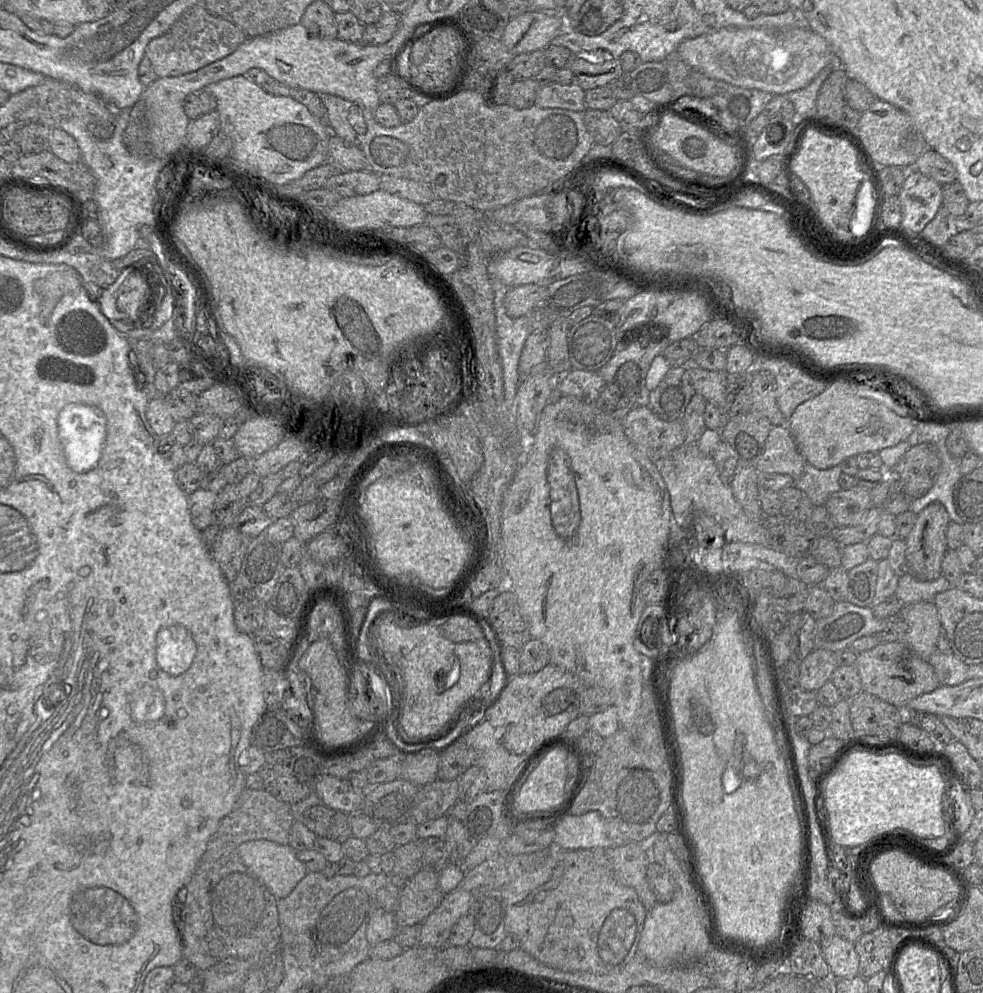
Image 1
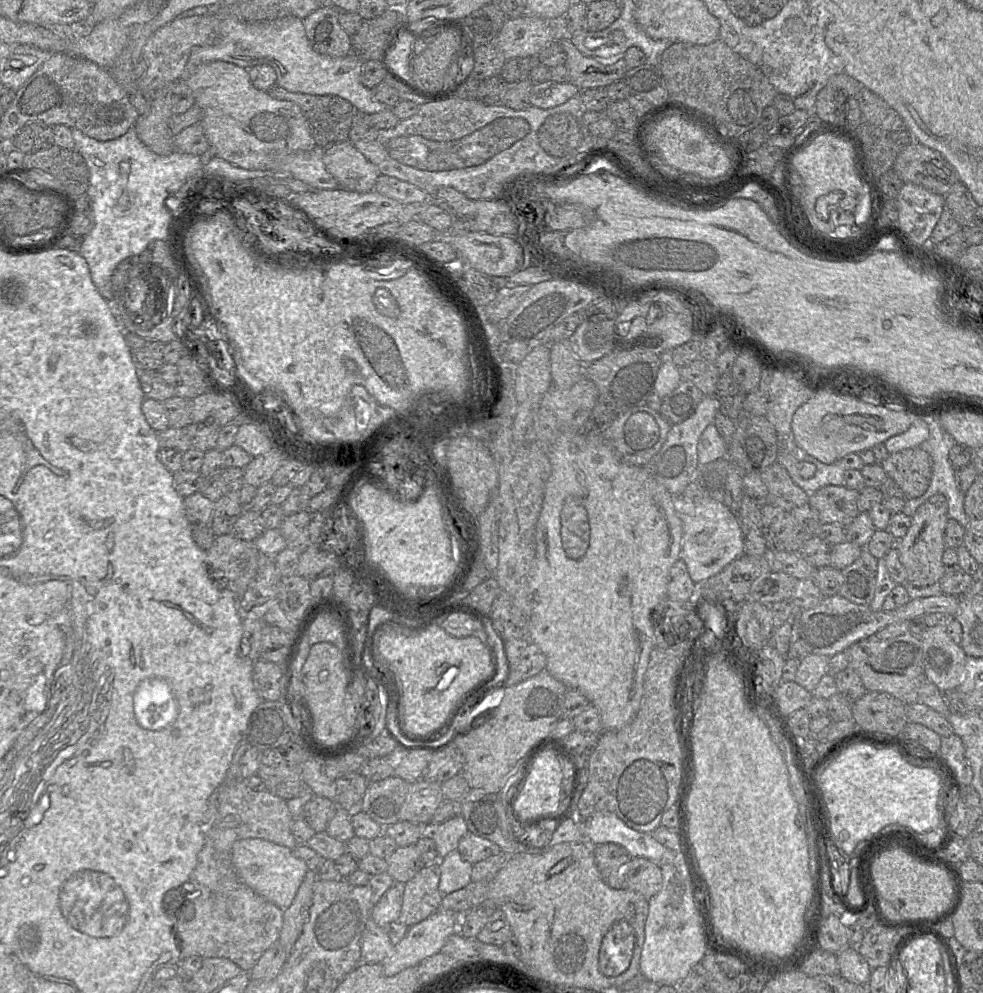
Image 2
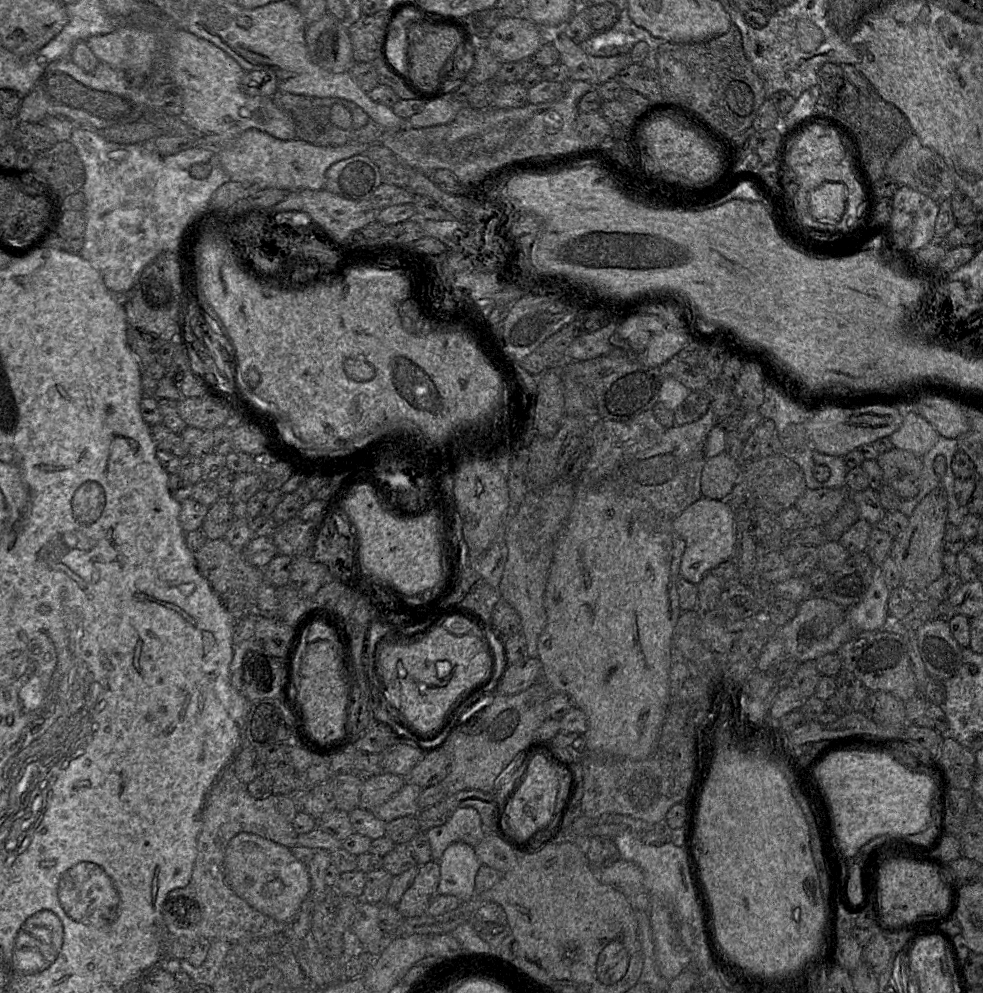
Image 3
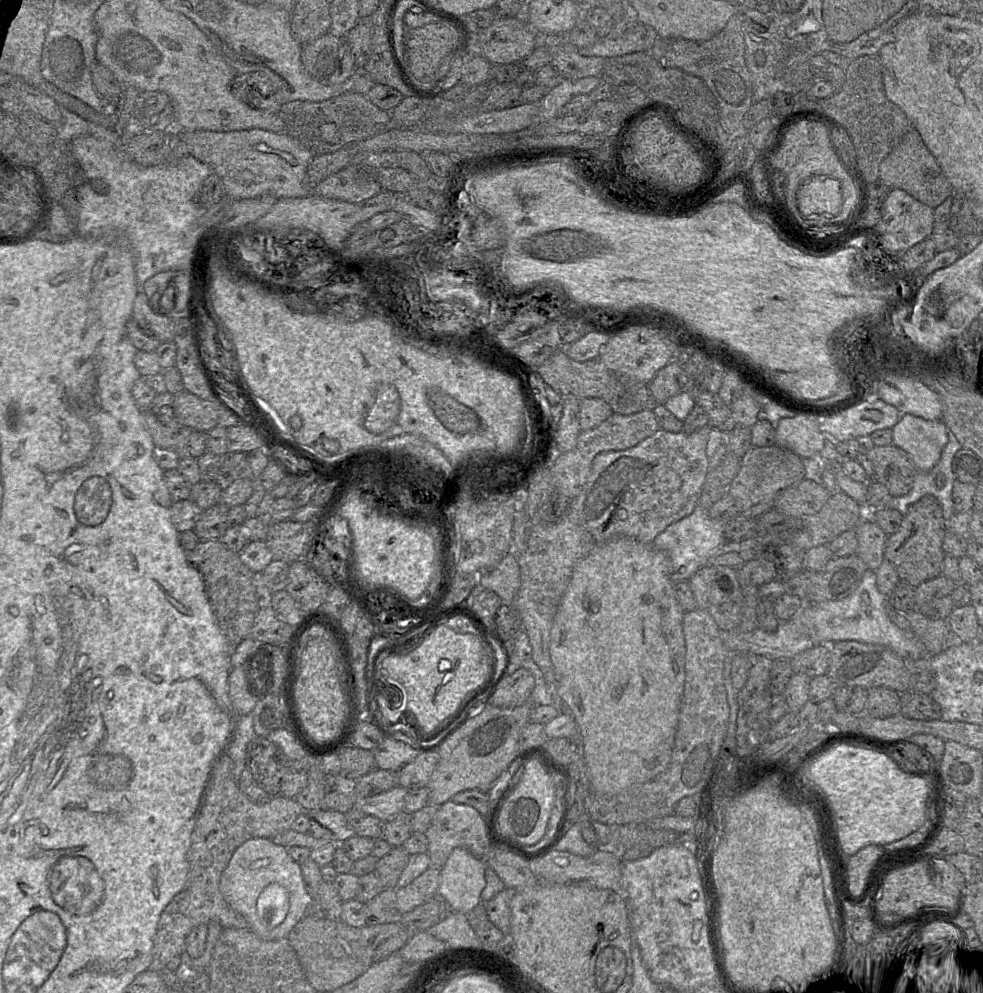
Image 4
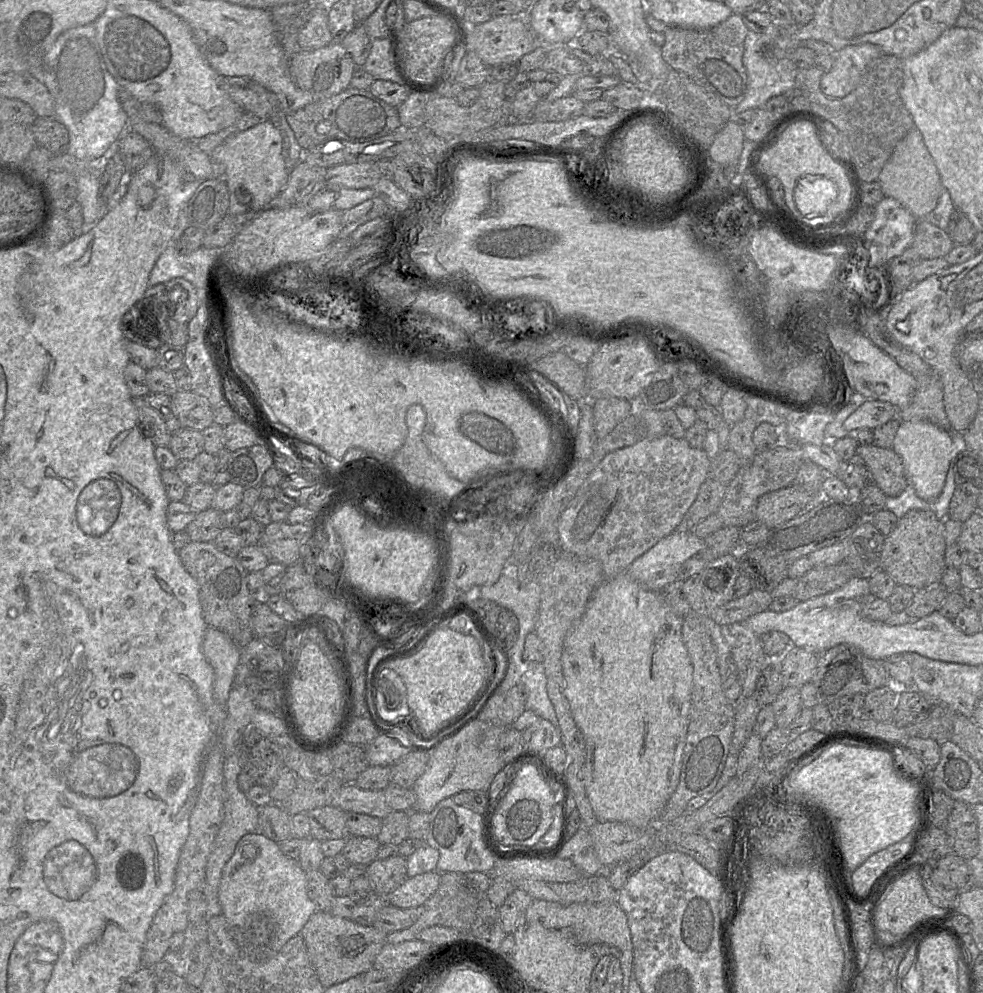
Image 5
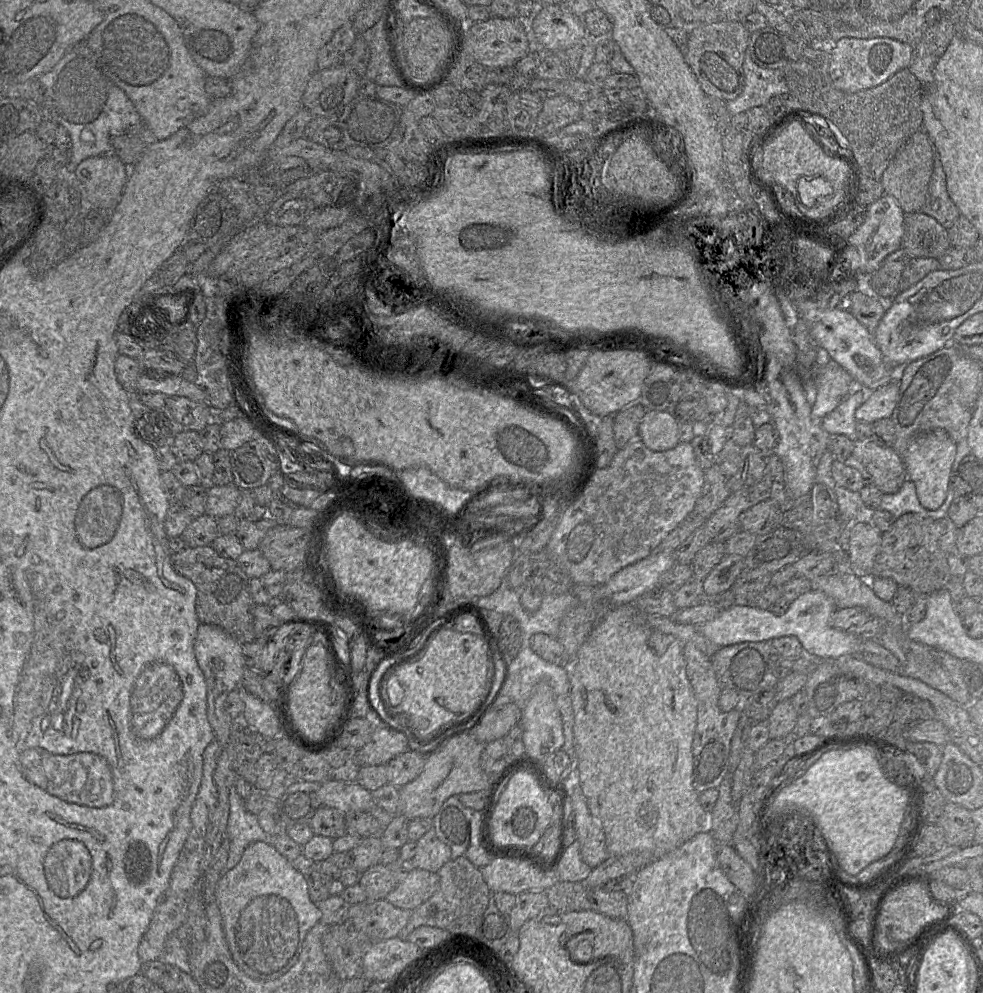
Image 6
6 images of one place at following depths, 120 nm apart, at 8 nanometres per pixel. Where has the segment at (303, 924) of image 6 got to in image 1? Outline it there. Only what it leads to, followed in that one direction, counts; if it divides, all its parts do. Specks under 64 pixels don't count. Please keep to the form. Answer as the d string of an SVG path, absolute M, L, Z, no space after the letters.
M266 839L250 840L238 847L242 862L276 898L288 896L308 873L289 844Z

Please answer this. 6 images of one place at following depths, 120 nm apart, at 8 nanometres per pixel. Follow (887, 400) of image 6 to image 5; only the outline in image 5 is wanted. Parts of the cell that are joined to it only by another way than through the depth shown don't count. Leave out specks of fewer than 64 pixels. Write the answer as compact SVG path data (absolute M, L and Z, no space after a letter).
M865 400L844 421L844 428L849 433L860 429L875 429L898 415L898 409L889 402L879 400Z

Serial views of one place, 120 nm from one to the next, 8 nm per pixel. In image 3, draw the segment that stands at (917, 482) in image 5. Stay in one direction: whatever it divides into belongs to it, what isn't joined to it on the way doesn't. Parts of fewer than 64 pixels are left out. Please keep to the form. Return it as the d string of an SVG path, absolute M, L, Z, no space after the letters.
M908 410L903 412L901 426L889 439L893 447L911 451L922 457L935 445L938 437L938 432L925 418Z

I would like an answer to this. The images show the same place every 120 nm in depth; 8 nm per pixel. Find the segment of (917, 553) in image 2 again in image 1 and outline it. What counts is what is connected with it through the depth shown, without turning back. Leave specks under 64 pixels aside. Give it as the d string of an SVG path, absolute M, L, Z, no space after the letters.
M933 502L917 514L915 525L905 538L908 572L916 579L932 581L942 576L950 518L940 502Z

